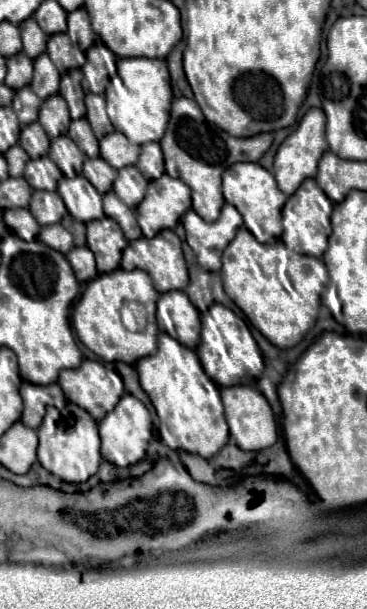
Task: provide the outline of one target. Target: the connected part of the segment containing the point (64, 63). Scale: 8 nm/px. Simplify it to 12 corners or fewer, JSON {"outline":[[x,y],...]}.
{"outline":[[67,33],[49,37],[47,55],[61,74],[80,68],[85,52]]}

